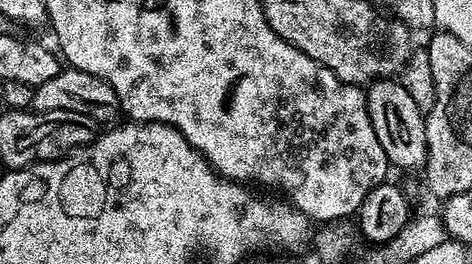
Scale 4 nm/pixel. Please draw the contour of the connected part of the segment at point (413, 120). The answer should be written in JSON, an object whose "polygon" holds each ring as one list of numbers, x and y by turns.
{"polygon":[[392,78,373,80,367,85,368,113,374,126,374,134,378,134,378,142,382,142,382,150,386,150,386,158,393,169,405,168,412,172,423,169,428,157,426,146,425,113,418,110,414,98,406,91,403,82]]}

